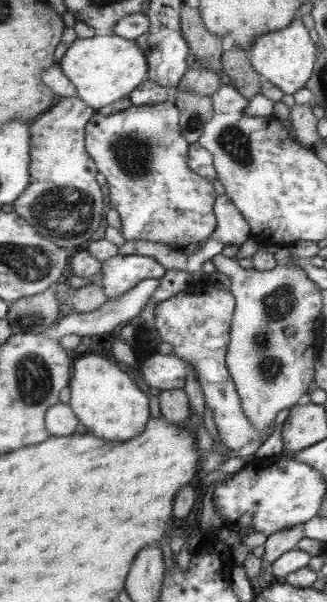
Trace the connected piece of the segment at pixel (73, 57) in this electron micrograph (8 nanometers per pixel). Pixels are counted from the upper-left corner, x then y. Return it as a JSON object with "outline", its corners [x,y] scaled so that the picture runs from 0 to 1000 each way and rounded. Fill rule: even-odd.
{"outline":[[[297,55],[275,63],[235,63],[183,101],[190,121],[229,141],[235,159],[281,181],[336,174],[401,151],[450,128],[446,93],[407,66],[343,55]]]}

